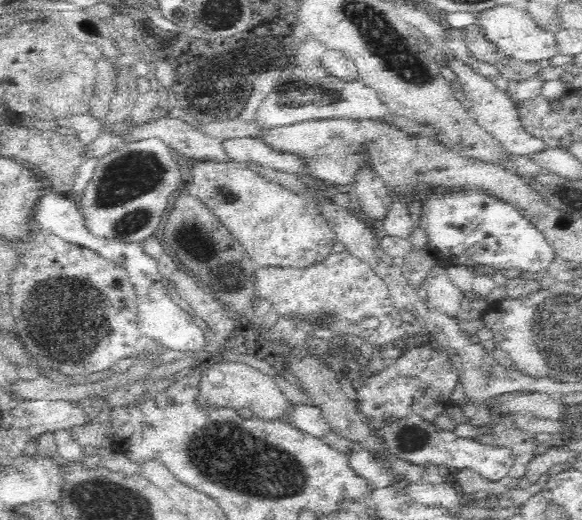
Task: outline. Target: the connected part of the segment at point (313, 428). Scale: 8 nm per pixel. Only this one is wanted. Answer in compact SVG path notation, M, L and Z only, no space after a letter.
M318 404L296 405L294 411L288 413L288 420L300 431L309 433L320 440L325 436L332 436L334 432Z

